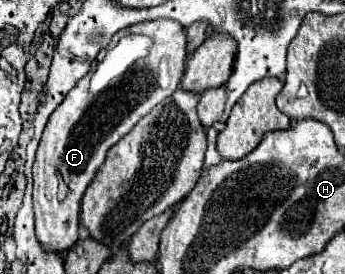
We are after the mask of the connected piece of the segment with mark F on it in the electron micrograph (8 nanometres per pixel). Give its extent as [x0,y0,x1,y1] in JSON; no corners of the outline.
[33,18,187,252]

